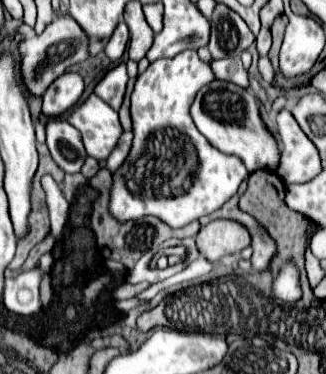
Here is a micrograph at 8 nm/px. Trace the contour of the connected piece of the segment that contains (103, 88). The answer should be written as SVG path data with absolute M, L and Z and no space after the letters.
M121 63L111 71L107 71L105 77L95 85L95 95L99 95L117 111L123 103L125 85L127 85L127 69L125 69L125 63Z

